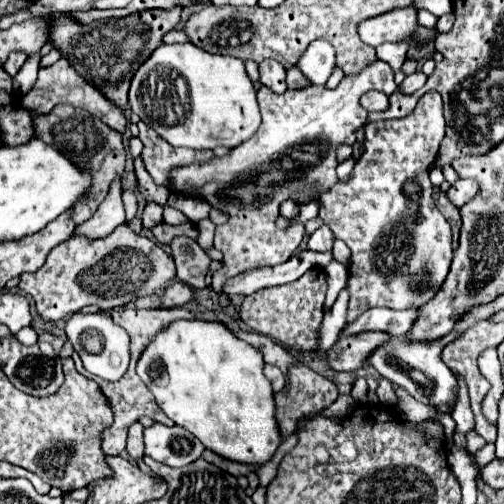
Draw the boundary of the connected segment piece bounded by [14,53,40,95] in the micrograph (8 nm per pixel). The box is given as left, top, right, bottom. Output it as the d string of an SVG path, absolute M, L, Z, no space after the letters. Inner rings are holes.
M36 53L34 57L28 57L28 61L22 65L22 69L18 71L18 75L14 77L14 89L16 89L16 93L26 95L34 87L36 73L38 73L38 61L40 61L40 55Z

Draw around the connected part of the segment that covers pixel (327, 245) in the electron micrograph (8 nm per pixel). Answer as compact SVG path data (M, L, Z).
M328 225L318 227L308 239L308 249L312 251L332 251L332 245L334 245L334 233Z

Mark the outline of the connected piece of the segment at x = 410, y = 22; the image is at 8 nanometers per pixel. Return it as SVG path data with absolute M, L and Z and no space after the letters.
M416 7L394 9L388 13L382 13L380 17L366 19L358 25L358 33L360 33L360 39L372 47L378 47L388 41L400 43L404 39L410 39L410 47L426 45L428 41L434 41L438 37L436 29L430 29L418 23Z

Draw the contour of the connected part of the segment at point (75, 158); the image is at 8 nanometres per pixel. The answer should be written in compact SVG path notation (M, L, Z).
M56 105L50 113L38 113L38 111L28 111L32 117L34 125L34 137L42 139L44 143L56 147L62 155L66 155L78 169L88 171L92 175L92 185L90 189L76 199L72 205L72 221L76 225L84 223L94 215L98 205L106 199L110 191L110 183L124 173L124 147L122 147L122 135L114 129L110 129L106 123L100 119L92 117L90 113L72 107L72 105Z

